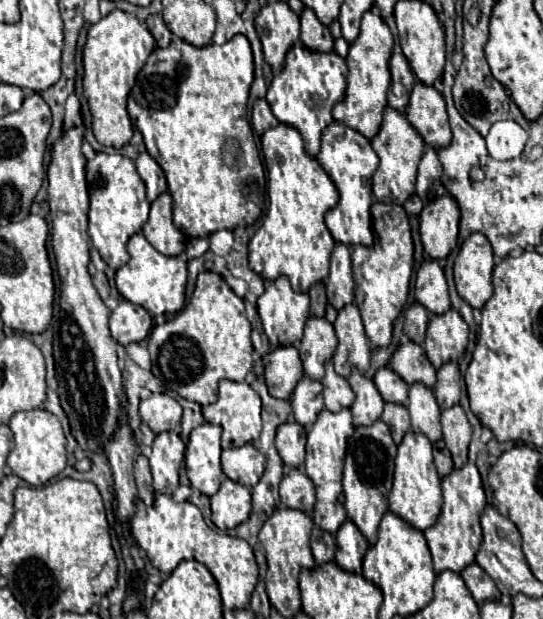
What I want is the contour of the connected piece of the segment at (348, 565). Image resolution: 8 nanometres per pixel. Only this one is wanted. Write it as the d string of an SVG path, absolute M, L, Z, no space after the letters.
M349 520L337 530L335 534L337 540L337 554L335 554L335 564L339 568L343 568L345 572L355 572L361 574L361 564L363 564L363 556L369 548L367 540L363 538L363 534L355 528L355 524L351 524Z

